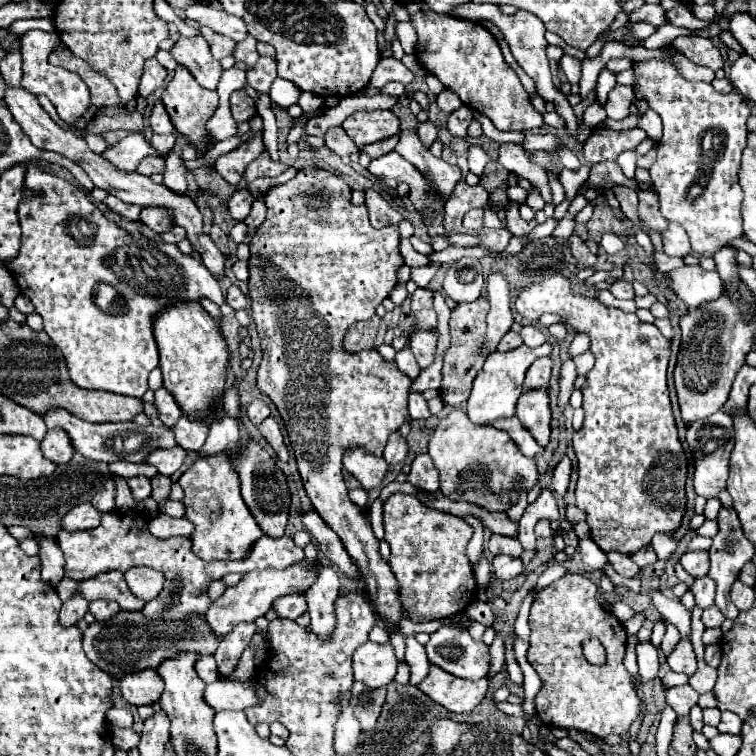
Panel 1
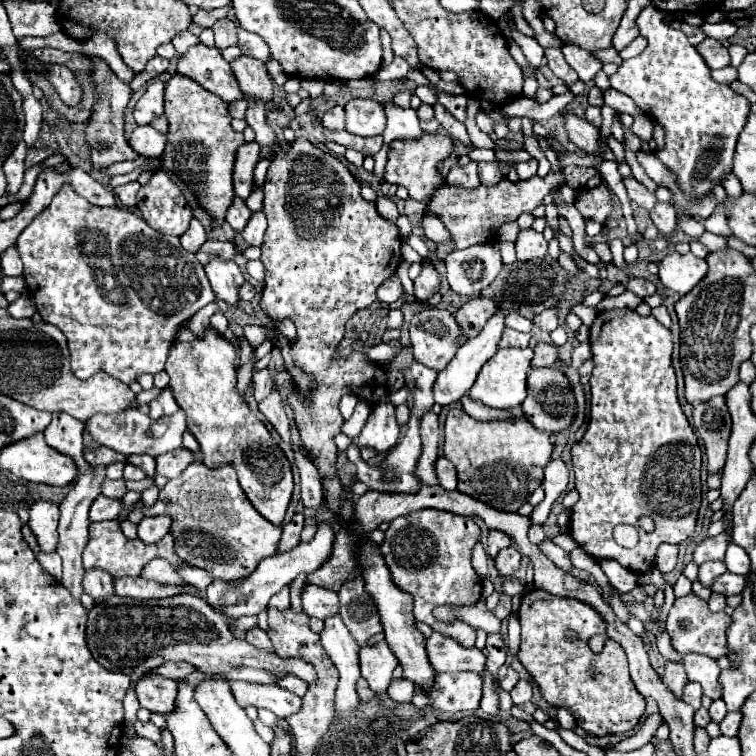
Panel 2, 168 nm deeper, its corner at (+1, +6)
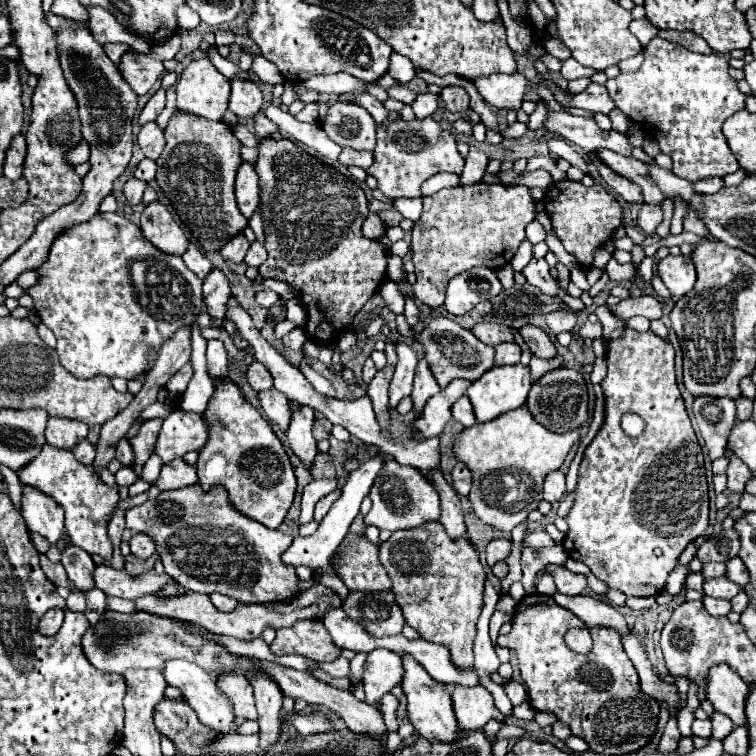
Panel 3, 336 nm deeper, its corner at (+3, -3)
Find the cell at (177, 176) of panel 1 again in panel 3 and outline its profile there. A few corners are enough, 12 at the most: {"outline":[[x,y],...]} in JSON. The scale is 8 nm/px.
{"outline":[[160,201],[144,207],[142,235],[164,253],[188,249],[184,231]]}

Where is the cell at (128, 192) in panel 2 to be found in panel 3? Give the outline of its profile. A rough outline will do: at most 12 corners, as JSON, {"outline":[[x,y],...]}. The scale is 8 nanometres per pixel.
{"outline":[[130,177],[124,185],[126,203],[140,205],[146,181]]}

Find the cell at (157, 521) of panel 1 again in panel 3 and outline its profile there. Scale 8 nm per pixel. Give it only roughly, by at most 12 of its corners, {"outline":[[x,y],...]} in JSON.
{"outline":[[136,533],[130,553],[138,559],[154,555],[154,543],[148,535]]}

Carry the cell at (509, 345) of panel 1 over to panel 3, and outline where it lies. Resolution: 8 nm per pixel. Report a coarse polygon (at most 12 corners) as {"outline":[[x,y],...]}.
{"outline":[[518,343],[496,347],[496,365],[520,363]]}

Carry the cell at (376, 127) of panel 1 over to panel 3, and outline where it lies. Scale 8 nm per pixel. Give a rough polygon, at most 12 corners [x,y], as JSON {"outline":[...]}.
{"outline":[[338,101],[320,125],[340,147],[374,151],[376,121]]}

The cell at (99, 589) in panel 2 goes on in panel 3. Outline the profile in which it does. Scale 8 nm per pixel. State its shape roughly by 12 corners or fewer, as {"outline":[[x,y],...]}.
{"outline":[[72,541],[60,563],[70,581],[84,591],[94,589],[94,561]]}

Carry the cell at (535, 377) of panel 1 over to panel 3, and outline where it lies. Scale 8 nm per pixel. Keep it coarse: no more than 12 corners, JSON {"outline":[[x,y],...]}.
{"outline":[[536,325],[520,329],[522,339],[536,357],[556,357],[552,337]]}

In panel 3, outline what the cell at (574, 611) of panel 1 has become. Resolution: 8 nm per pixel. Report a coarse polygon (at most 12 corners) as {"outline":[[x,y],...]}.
{"outline":[[552,597],[516,605],[498,645],[518,657],[530,707],[594,753],[628,755],[656,733],[620,635]]}

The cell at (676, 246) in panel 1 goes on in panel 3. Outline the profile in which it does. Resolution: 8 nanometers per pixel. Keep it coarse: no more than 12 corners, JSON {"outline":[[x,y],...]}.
{"outline":[[644,203],[638,213],[638,227],[652,235],[662,223],[662,209]]}

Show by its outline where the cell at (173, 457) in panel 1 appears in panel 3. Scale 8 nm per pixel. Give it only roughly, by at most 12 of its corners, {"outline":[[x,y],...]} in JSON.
{"outline":[[174,459],[162,467],[156,487],[182,489],[198,483],[194,465]]}

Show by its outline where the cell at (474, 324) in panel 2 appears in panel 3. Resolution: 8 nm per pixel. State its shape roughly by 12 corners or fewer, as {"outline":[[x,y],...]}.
{"outline":[[484,323],[472,329],[482,343],[500,345],[516,341],[512,329]]}

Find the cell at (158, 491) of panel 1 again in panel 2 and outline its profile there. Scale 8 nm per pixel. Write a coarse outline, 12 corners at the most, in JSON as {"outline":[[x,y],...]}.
{"outline":[[128,456],[148,478],[156,476],[156,462],[150,456]]}

